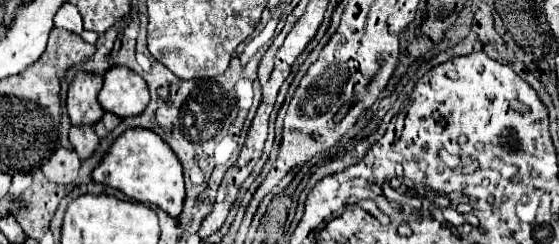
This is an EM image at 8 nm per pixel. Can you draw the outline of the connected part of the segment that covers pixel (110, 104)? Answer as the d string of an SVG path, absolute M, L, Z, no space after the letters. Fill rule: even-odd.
M116 65L114 69L106 71L98 101L104 111L126 119L144 113L150 103L150 95L144 79L138 73Z

